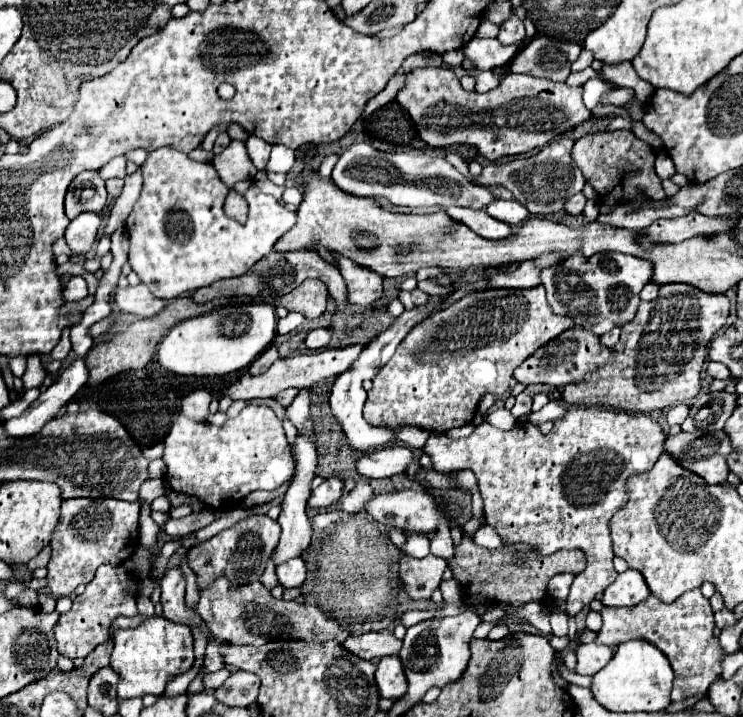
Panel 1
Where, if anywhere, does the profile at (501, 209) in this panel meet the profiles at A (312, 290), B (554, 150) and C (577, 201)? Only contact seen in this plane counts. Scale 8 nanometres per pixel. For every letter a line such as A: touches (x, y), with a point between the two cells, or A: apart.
A: apart
B: touches (525, 206)
C: apart

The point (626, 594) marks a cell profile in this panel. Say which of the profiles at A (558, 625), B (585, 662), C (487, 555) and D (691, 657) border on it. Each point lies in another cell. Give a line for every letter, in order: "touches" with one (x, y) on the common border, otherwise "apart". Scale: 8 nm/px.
A: apart
B: apart
C: apart
D: touches (627, 606)

